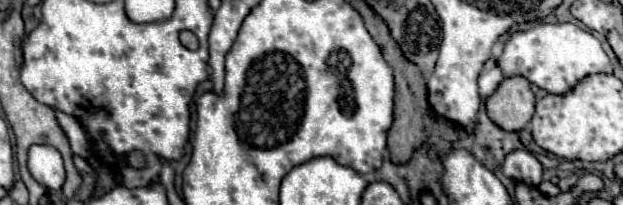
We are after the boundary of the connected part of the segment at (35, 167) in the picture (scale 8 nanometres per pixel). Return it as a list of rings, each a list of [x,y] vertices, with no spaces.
[[[35,145],[29,151],[29,171],[43,183],[43,187],[49,189],[59,189],[63,187],[65,179],[65,169],[63,169],[63,159],[59,151],[51,145]]]

